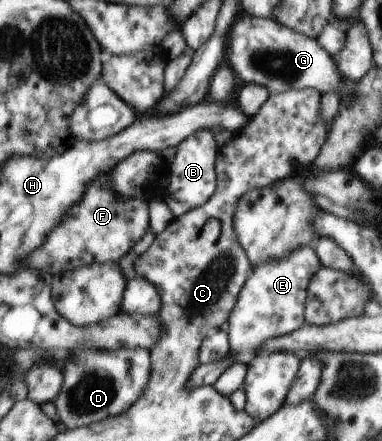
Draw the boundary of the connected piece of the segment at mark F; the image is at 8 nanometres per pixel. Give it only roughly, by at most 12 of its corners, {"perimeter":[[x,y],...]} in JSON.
{"perimeter":[[108,176],[26,266],[116,263],[150,231],[149,204],[120,200]]}

